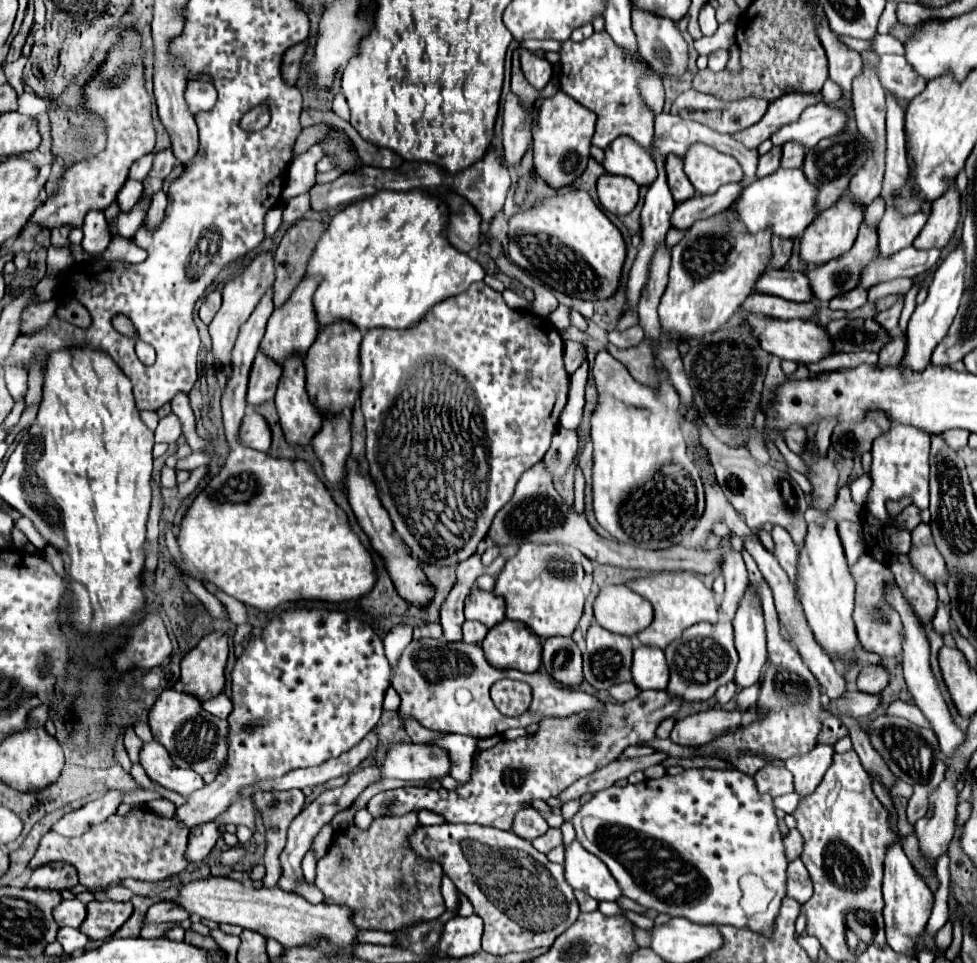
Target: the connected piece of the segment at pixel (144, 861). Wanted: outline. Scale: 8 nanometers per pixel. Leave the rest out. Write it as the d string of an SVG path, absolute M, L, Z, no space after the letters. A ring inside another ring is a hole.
M148 808L130 810L126 816L112 814L106 822L90 826L78 838L64 838L50 830L42 836L36 856L30 862L30 868L44 866L50 862L66 862L78 870L80 884L86 888L104 888L110 882L124 878L136 878L146 882L160 882L166 878L178 876L188 868L186 858L186 836L188 830L180 830L176 818L162 818Z

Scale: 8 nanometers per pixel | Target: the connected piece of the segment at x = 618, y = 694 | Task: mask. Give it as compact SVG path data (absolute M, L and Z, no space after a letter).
M626 682L626 684L616 684L610 688L610 696L616 700L616 702L628 702L632 698L636 698L640 694L640 688L634 684L634 682Z

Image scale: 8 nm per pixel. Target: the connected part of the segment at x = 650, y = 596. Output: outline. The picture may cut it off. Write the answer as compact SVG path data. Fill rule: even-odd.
M664 572L664 574L652 574L646 578L638 578L628 582L628 588L632 588L636 594L644 596L654 606L654 622L636 634L636 638L642 644L648 646L660 646L662 650L682 636L682 632L698 622L718 622L718 604L714 598L714 592L704 586L704 582L692 574L692 572Z

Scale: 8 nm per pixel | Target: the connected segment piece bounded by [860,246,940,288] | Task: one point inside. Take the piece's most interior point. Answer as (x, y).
(907, 263)

